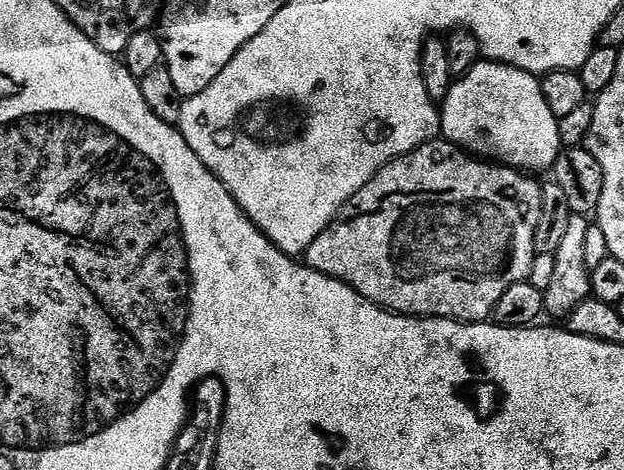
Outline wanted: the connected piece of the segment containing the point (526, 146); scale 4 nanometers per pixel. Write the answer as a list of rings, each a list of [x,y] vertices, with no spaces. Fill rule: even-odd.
[[[478,60],[466,74],[451,85],[445,101],[441,102],[441,136],[467,153],[491,163],[508,165],[531,175],[538,175],[541,169],[553,170],[556,159],[563,151],[560,139],[559,117],[552,115],[548,99],[542,94],[541,80],[528,71],[520,71],[499,61]]]

